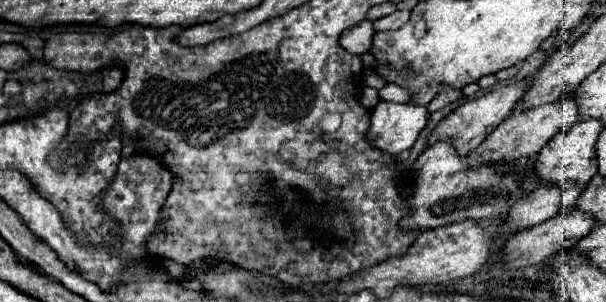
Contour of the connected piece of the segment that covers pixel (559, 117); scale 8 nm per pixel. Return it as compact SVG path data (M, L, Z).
M556 100L552 104L544 104L526 112L510 114L472 154L472 164L492 164L492 160L518 160L518 158L530 158L540 152L540 148L556 134L570 130L578 122L578 108L574 100Z

